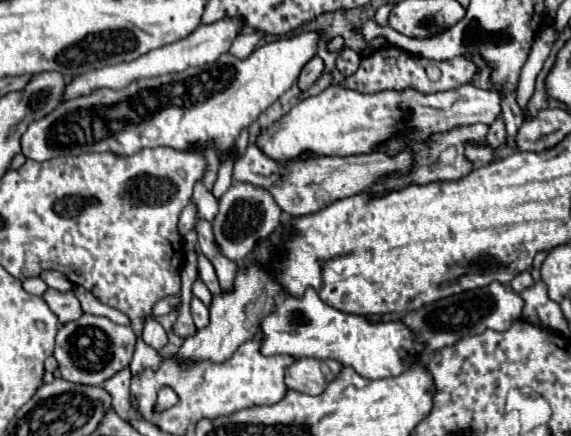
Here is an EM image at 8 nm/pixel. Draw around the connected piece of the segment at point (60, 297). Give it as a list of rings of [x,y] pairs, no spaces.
[[[49,288],[49,290],[43,294],[43,298],[45,298],[45,302],[49,304],[49,308],[57,314],[57,318],[59,318],[61,324],[73,322],[73,320],[77,320],[77,318],[83,314],[81,304],[79,304],[79,300],[75,298],[73,290],[69,290],[69,292],[57,292],[57,290]]]

